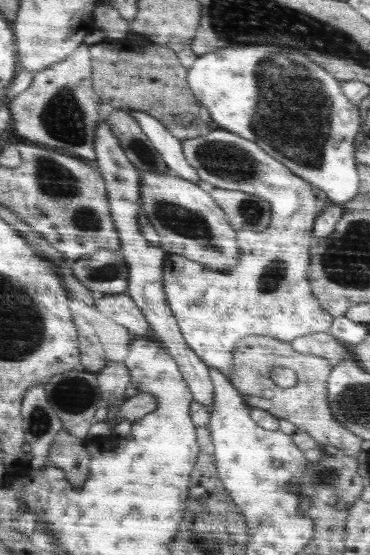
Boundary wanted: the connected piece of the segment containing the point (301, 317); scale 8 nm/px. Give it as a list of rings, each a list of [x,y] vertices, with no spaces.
[[[220,128],[211,130],[198,138],[183,140],[185,153],[190,162],[199,170],[203,182],[226,190],[238,190],[256,194],[266,199],[272,207],[272,224],[262,232],[234,232],[237,237],[241,256],[237,264],[227,270],[210,270],[201,262],[174,253],[168,254],[165,263],[165,287],[170,306],[173,308],[188,344],[206,361],[209,367],[223,371],[227,376],[235,360],[233,350],[237,344],[250,334],[271,336],[281,342],[291,343],[295,338],[314,333],[326,333],[333,321],[331,314],[321,307],[313,294],[308,272],[311,264],[310,238],[314,218],[318,216],[318,204],[313,186],[302,177],[294,174],[284,163],[258,148],[255,142],[232,134]]]

